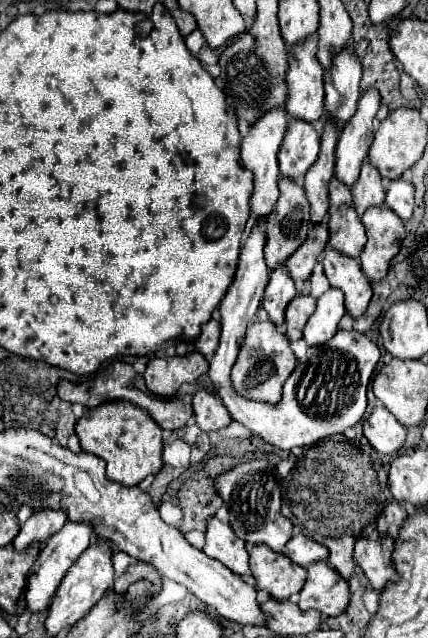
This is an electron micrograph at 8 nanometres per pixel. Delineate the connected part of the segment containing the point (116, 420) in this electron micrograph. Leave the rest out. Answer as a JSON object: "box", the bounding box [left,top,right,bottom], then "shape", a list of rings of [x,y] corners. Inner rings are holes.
{"box":[75,401,161,485],"shape":[[[105,401],[95,409],[85,409],[75,425],[75,433],[83,451],[93,453],[107,463],[107,479],[121,485],[137,485],[147,475],[155,475],[161,463],[161,427],[147,415],[147,411],[123,401]]]}

